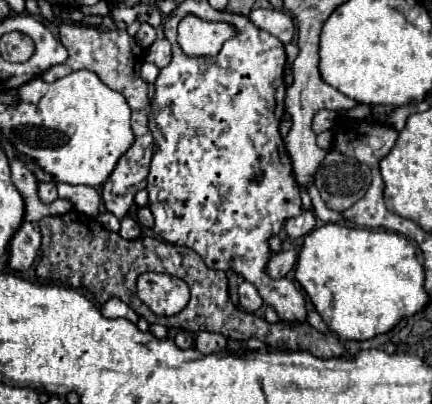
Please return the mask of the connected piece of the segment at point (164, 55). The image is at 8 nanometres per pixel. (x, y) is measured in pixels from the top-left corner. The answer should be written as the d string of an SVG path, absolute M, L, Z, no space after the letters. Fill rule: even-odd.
M160 36L150 48L146 48L146 60L156 64L158 68L164 68L166 64L170 64L170 58L172 58L170 42L164 36Z

